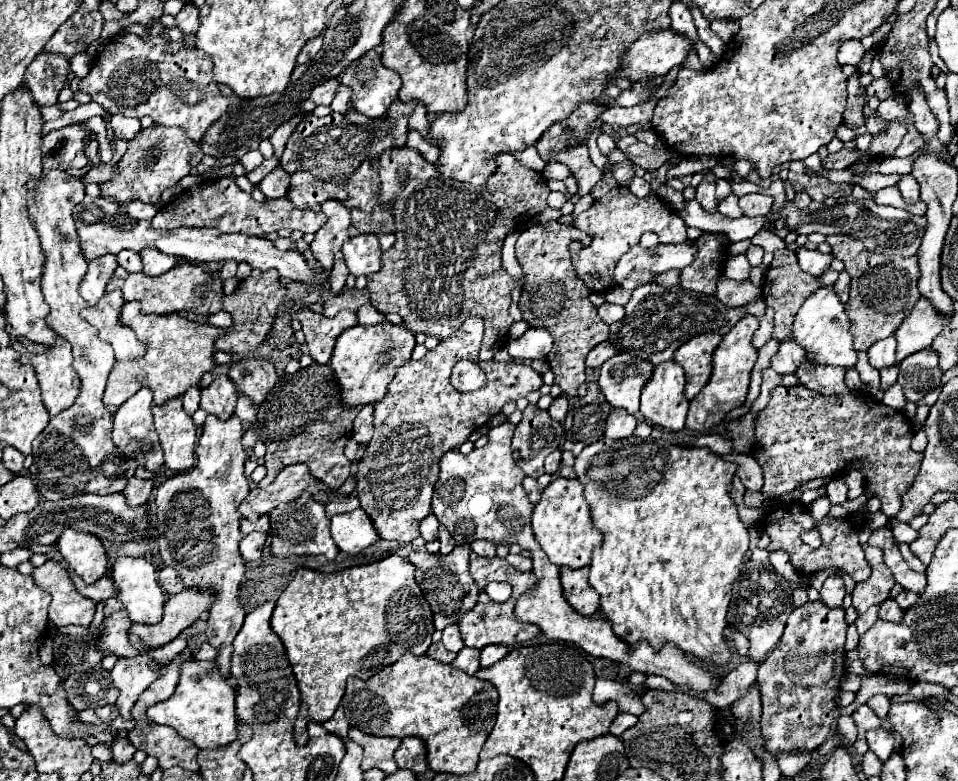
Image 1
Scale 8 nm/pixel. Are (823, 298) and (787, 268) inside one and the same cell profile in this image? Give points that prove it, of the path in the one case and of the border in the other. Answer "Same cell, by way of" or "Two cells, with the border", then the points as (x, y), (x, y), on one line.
Two cells, with the border (786, 339), (798, 309), (804, 304), (806, 299), (810, 298), (810, 295), (813, 295), (813, 292), (816, 292), (821, 287)

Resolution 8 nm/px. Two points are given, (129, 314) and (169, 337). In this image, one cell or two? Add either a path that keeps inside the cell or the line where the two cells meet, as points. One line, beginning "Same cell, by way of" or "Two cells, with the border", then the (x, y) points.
Same cell, by way of (146, 334)

